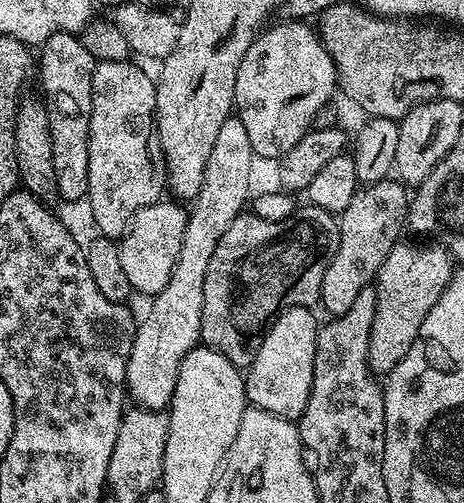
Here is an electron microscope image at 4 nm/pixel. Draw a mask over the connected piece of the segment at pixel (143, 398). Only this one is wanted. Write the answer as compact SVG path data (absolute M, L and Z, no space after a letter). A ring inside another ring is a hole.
M238 115L228 116L225 122L221 122L221 130L213 141L213 150L209 150L201 190L190 201L177 266L173 266L173 274L169 274L165 290L161 290L148 303L151 305L147 313L141 316L135 330L127 363L125 392L130 399L131 396L135 399L134 403L140 408L163 410L170 405L181 362L185 354L192 352L200 343L205 270L209 270L209 258L213 258L213 250L217 250L221 234L225 234L225 230L229 230L229 226L237 217L244 215L248 207L252 195L251 160L255 159L245 126L241 126Z

